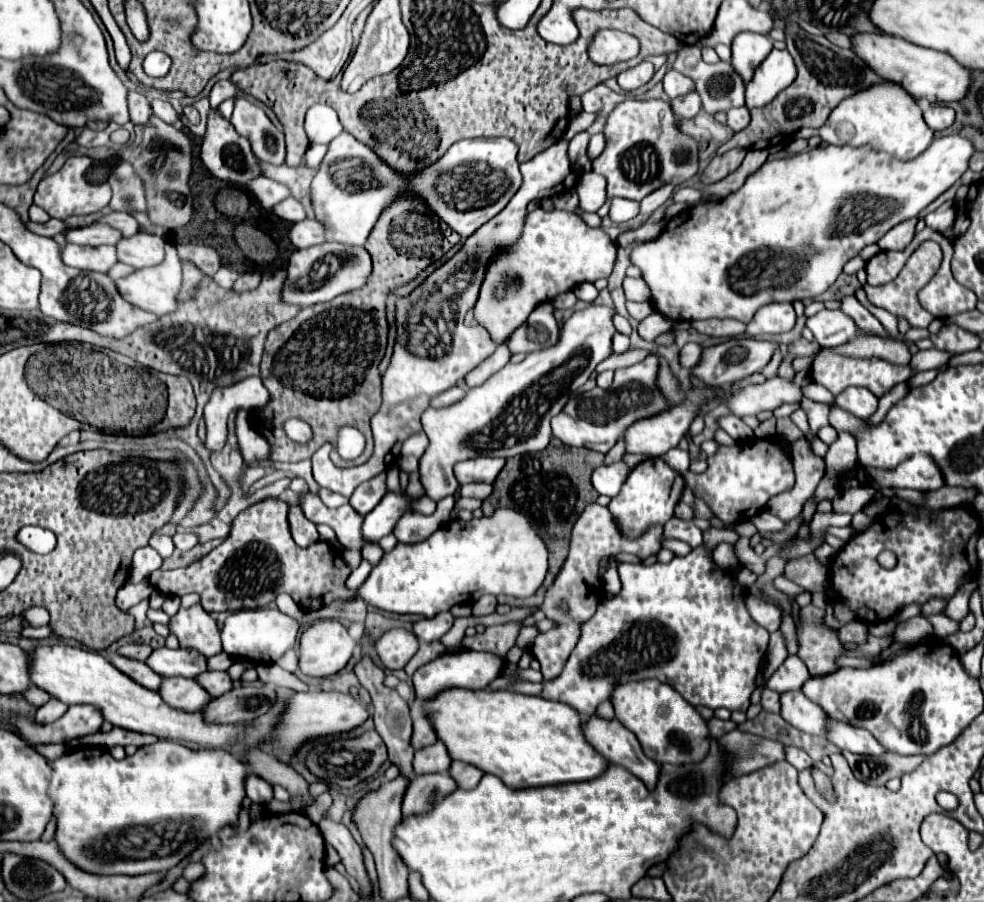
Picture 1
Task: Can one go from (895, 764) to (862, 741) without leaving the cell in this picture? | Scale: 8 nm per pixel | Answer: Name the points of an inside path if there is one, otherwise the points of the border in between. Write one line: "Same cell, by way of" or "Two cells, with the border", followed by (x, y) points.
Two cells, with the border (841, 752), (849, 751), (853, 752), (853, 754), (862, 754), (865, 756), (878, 756), (882, 753), (885, 753), (886, 751)

